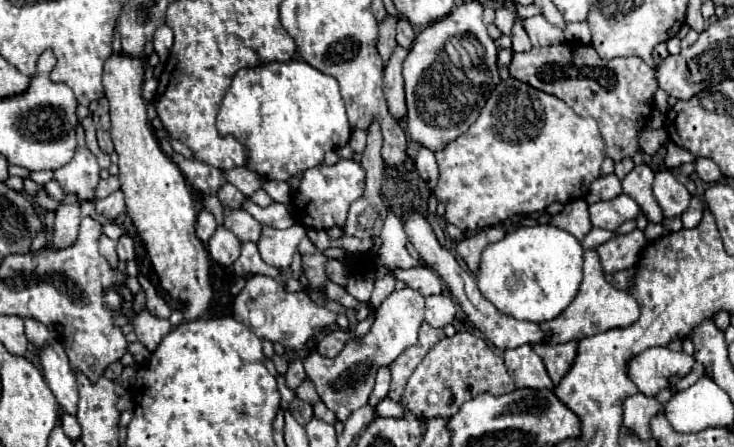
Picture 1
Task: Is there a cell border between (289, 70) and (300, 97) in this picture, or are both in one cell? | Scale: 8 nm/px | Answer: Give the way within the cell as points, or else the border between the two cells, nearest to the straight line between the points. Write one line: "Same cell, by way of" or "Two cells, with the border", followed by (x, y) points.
Same cell, by way of (301, 79)

